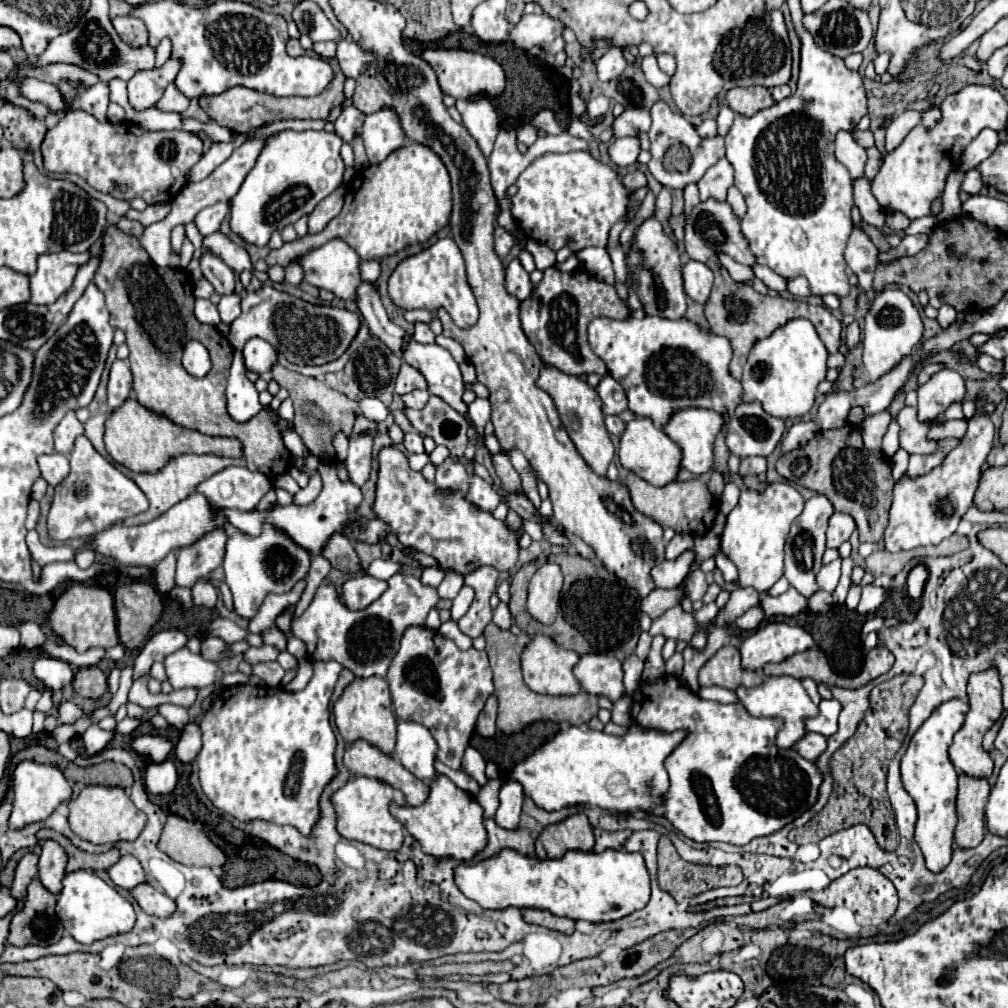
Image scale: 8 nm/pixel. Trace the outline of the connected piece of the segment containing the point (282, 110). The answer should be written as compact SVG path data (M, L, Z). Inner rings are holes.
M327 60L333 68L333 80L329 82L329 86L317 94L317 96L311 96L311 98L301 98L301 96L289 96L289 98L277 98L277 96L269 96L265 92L257 92L257 90L251 90L251 88L245 88L245 86L235 86L235 88L229 88L225 90L223 94L217 94L217 96L203 96L199 100L201 108L207 112L207 116L211 120L215 120L219 126L225 126L237 134L241 132L247 132L255 126L261 126L265 122L273 122L273 120L293 120L293 118L299 118L299 120L327 120L329 112L339 106L343 102L343 82L345 82L345 74L341 70L341 66L337 64L337 60Z

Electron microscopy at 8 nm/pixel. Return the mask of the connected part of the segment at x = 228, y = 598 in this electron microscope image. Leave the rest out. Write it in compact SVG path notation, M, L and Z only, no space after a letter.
M209 578L209 582L211 582L211 584L213 584L213 586L215 586L215 588L217 588L222 594L222 599L226 608L233 612L234 608L233 608L232 594L227 584L225 582L219 582L217 580L213 580L213 578Z

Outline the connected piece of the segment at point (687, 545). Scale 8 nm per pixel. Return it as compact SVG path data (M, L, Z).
M675 534L673 540L667 544L665 558L667 560L675 560L681 552L691 550L691 548L693 548L693 536L691 534Z

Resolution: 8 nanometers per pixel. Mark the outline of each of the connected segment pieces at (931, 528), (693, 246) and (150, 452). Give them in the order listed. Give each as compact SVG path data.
M983 394L975 398L975 416L969 420L969 428L961 438L959 446L953 448L945 460L933 468L933 472L919 476L917 480L909 480L907 476L901 484L893 488L893 506L889 512L889 526L885 530L885 550L913 550L917 546L939 544L945 538L953 536L961 516L973 506L973 494L981 476L981 466L991 450L995 440L993 422L987 414L983 414L983 406L987 404Z
M687 184L685 190L685 250L689 254L691 260L699 260L703 264L707 264L713 274L715 274L715 282L713 282L713 290L711 290L711 296L705 304L705 316L709 320L709 328L713 332L717 332L719 336L727 336L731 346L733 346L733 360L731 360L731 374L735 378L741 378L741 372L743 372L743 366L745 366L745 360L747 360L747 354L749 354L749 348L761 338L761 336L769 336L769 332L773 332L773 328L779 328L781 324L787 324L791 318L795 316L801 316L801 318L807 318L819 338L823 340L823 344L827 346L829 352L837 352L839 346L841 346L841 322L823 306L811 306L807 302L799 302L799 300L793 300L793 298L771 298L771 296L763 296L759 292L755 292L749 284L741 284L741 282L735 282L731 280L729 272L721 266L719 258L715 252L709 252L709 248L705 248L705 242L701 238L695 236L693 232L693 222L691 222L691 210L699 204L699 192L697 192L697 184Z
M129 398L109 416L105 424L105 446L117 464L123 464L131 472L139 474L155 474L171 458L183 454L215 454L221 458L243 458L243 446L237 438L213 438L197 430L181 428L167 418L149 412L135 398Z

